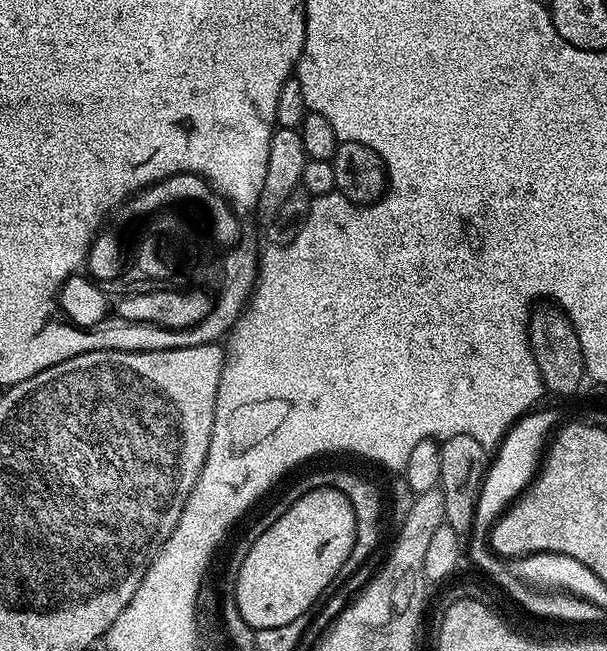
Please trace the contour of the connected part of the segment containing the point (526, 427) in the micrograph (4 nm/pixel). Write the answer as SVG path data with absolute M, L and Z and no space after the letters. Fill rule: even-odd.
M548 408L545 412L539 411L533 410L521 416L509 428L508 435L504 437L498 451L495 453L497 456L494 456L494 459L489 463L477 506L480 509L480 524L488 524L488 520L495 524L501 513L532 483L538 471L538 465L541 463L546 441L553 429L557 427L554 409ZM548 431L550 431L549 436ZM544 439L546 439L545 444Z

